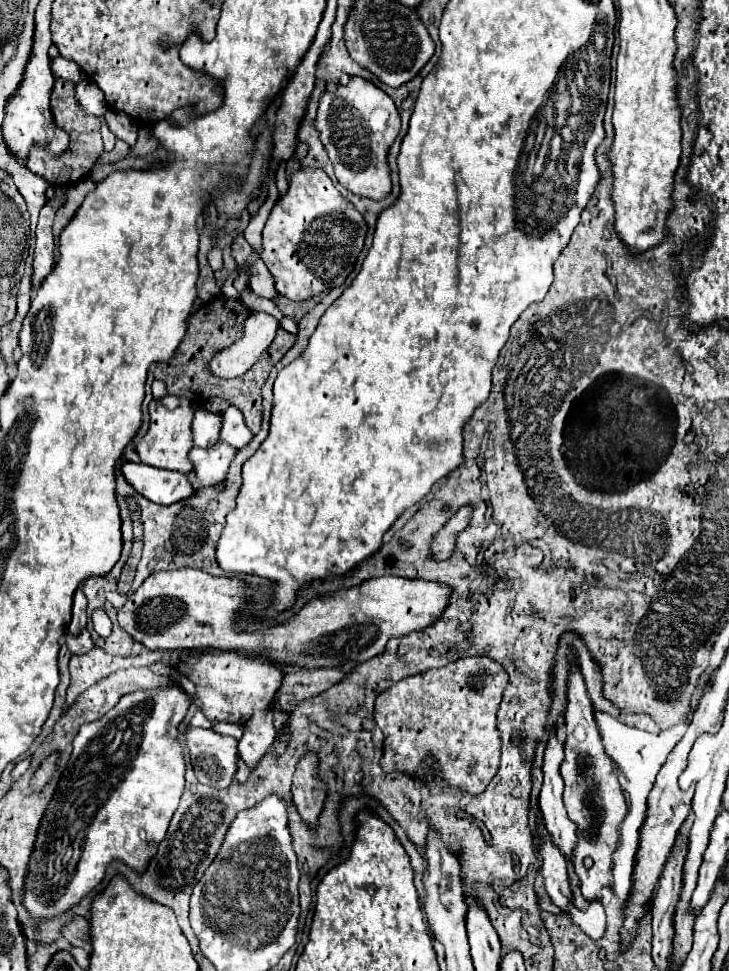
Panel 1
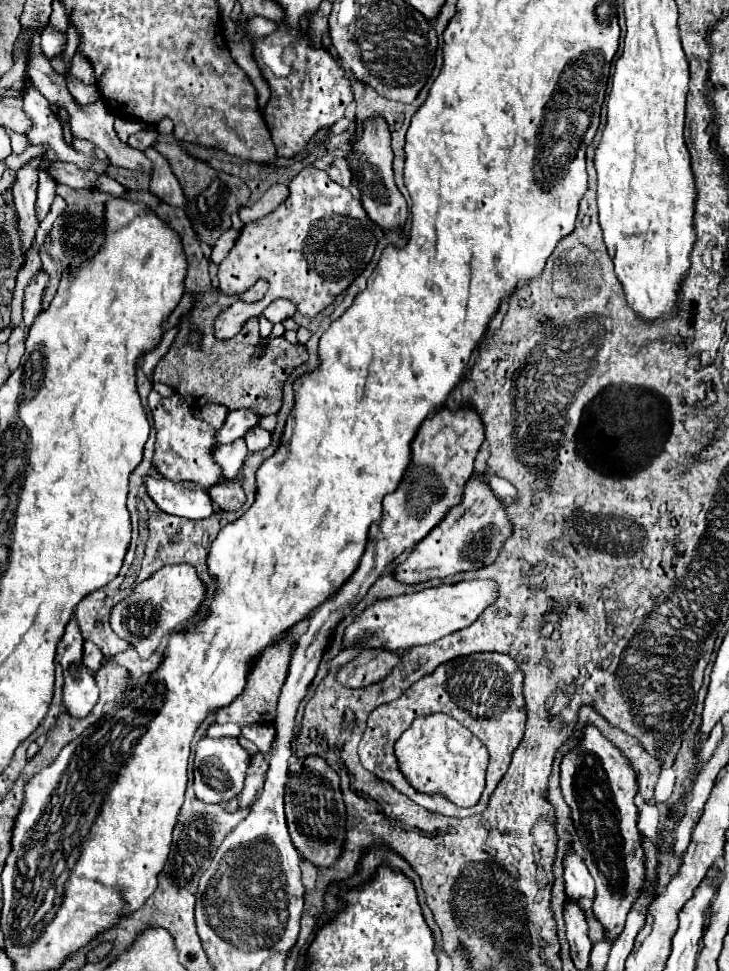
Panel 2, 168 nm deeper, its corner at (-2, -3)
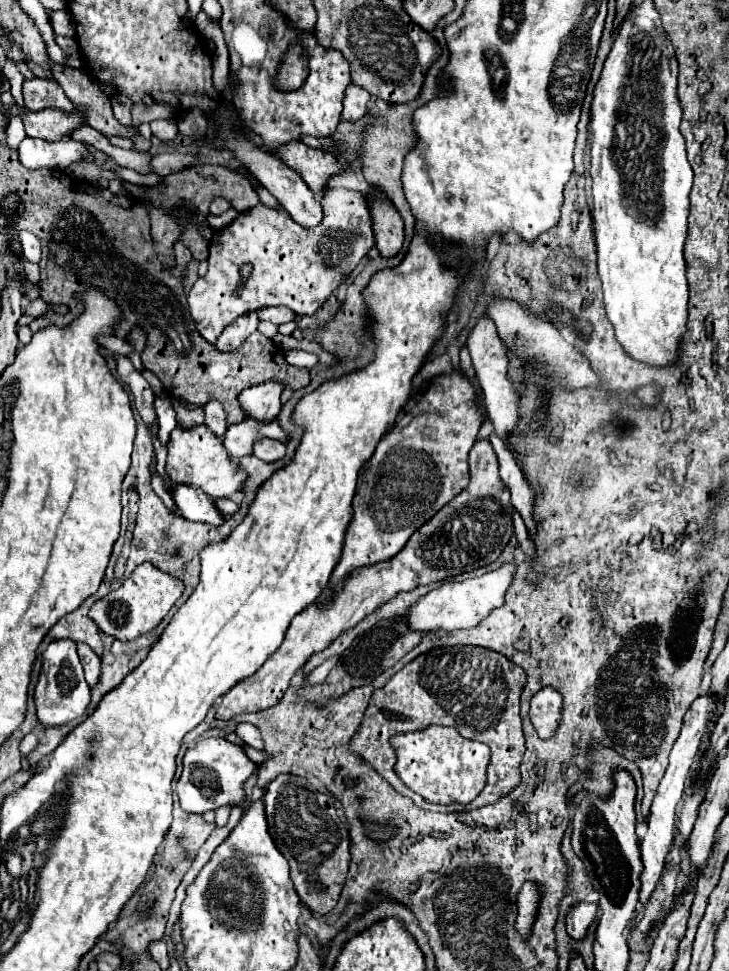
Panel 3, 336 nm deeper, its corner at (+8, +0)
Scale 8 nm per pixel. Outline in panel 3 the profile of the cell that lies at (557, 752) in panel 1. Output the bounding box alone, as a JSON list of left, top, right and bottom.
[566,902,598,942]

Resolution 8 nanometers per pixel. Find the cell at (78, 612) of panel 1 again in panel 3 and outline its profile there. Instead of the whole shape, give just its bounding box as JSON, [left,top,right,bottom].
[34,640,90,728]

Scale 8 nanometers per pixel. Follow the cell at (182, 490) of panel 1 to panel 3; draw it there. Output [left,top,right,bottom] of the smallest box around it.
[172,486,224,526]

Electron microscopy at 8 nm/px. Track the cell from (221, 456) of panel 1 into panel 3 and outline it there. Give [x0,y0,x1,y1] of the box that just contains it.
[224,418,290,458]

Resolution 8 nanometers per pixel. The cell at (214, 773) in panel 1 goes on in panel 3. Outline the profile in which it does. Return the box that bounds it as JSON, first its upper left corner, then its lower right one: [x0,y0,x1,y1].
[176,738,258,814]

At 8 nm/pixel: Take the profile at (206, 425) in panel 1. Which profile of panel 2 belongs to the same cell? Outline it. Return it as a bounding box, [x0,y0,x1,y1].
[216,409,258,445]

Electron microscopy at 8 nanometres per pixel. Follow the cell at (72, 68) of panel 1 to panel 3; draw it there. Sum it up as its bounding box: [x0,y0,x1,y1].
[48,10,75,36]

